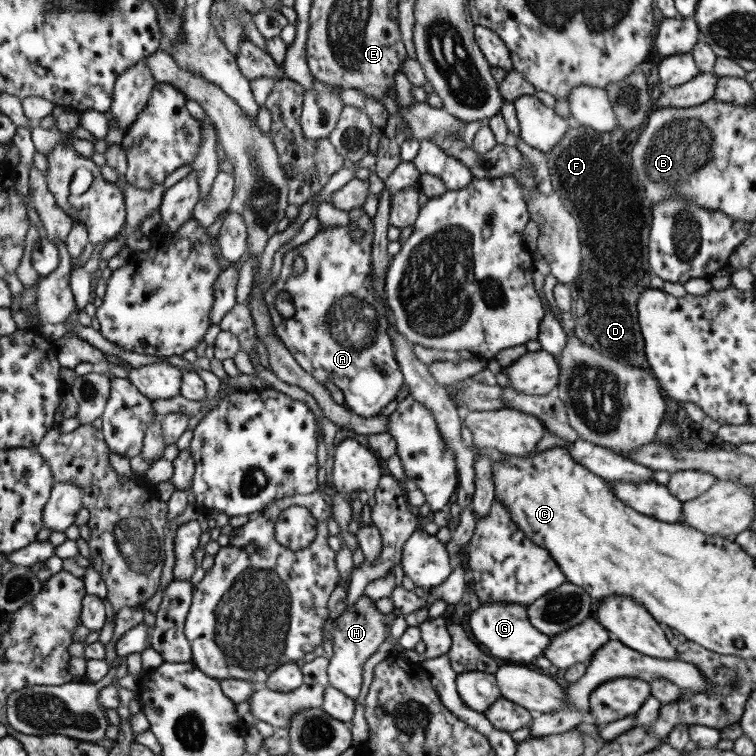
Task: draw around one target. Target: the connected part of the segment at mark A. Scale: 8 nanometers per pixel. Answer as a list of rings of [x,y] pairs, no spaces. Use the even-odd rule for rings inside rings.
[[[355,207],[348,210],[349,223],[355,222],[356,226],[363,231],[361,239],[359,241],[353,241],[347,233],[347,227],[345,226],[330,226],[321,227],[317,229],[316,233],[306,242],[300,244],[298,247],[293,247],[289,251],[283,254],[281,258],[281,268],[275,282],[262,294],[262,299],[268,310],[274,333],[280,338],[280,341],[285,345],[285,348],[289,351],[289,354],[294,358],[294,361],[305,371],[308,372],[321,386],[330,380],[341,391],[344,398],[344,406],[352,411],[353,414],[363,418],[375,417],[379,415],[379,410],[385,408],[391,400],[394,400],[396,392],[403,384],[404,380],[397,364],[392,342],[388,333],[388,312],[384,307],[384,304],[376,297],[376,292],[372,287],[372,266],[371,266],[371,249],[372,249],[372,220],[363,211],[361,207]],[[299,255],[305,262],[304,272],[299,275],[292,275],[291,266],[293,263],[293,257]],[[285,291],[290,296],[291,303],[294,306],[294,313],[288,317],[281,317],[279,312],[275,309],[273,301],[278,292]]]

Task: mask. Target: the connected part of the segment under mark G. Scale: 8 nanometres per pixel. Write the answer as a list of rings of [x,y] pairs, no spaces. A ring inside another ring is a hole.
[[[480,604],[470,611],[468,625],[479,645],[500,663],[533,667],[531,660],[541,656],[549,644],[550,637],[529,624],[526,608],[519,604]]]

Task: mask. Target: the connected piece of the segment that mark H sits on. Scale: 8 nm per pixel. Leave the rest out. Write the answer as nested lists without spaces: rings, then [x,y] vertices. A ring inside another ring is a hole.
[[[361,596],[355,606],[346,606],[345,610],[333,619],[336,624],[332,628],[332,656],[326,666],[327,682],[343,693],[347,698],[355,699],[359,694],[363,662],[375,652],[379,644],[385,642],[386,628],[393,622],[395,614],[378,612],[369,598]]]

